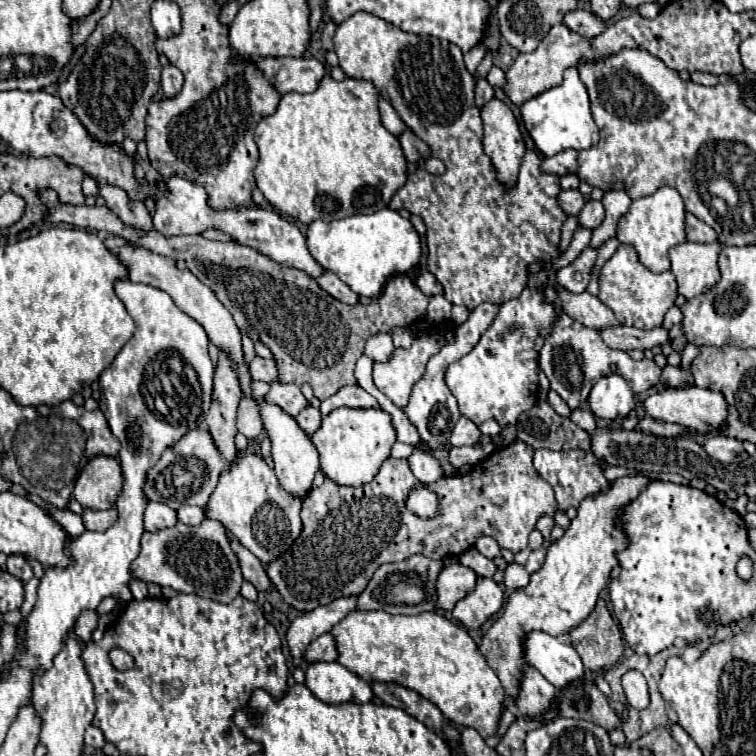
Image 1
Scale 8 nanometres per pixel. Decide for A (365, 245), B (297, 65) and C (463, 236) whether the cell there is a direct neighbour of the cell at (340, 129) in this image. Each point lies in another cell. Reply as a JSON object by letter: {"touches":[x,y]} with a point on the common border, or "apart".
{"A":{"touches":[346,215]},"B":{"touches":[306,92]},"C":{"touches":[366,80]}}

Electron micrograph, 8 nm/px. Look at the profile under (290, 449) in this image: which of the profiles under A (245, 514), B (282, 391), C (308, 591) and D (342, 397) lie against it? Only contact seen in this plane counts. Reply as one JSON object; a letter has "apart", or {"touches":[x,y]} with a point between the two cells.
{"A":{"touches":[282,487]},"B":{"touches":[279,407]},"C":{"touches":[306,495]},"D":"apart"}

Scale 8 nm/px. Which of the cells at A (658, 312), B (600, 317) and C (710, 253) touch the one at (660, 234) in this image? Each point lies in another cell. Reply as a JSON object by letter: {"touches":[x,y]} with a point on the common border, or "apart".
{"A":{"touches":[641,262]},"B":"apart","C":{"touches":[669,250]}}

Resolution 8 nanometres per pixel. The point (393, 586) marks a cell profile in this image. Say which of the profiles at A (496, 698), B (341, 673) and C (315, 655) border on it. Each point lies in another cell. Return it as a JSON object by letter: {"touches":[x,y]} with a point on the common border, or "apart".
{"A":{"touches":[395,614]},"B":"apart","C":"apart"}

